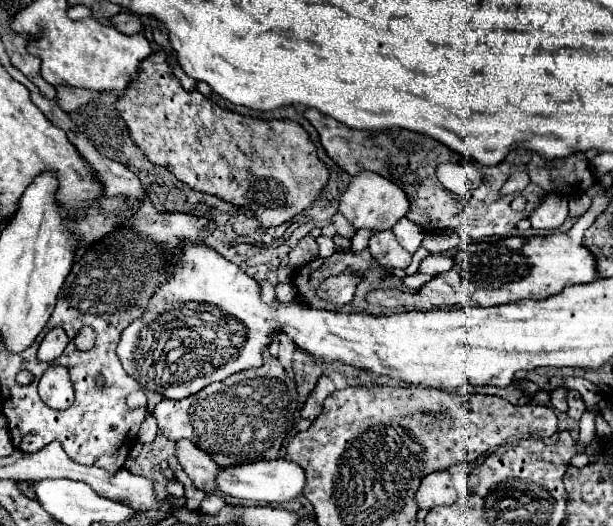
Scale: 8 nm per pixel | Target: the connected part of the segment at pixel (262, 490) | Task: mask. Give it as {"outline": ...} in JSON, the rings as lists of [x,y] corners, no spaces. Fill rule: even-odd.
{"outline":[[[275,459],[275,461],[255,461],[255,463],[245,463],[245,465],[235,465],[235,467],[227,467],[227,469],[221,469],[219,471],[219,477],[217,477],[217,485],[219,485],[219,491],[221,489],[227,489],[231,491],[233,495],[229,497],[235,497],[235,499],[241,499],[241,501],[267,501],[267,503],[285,503],[285,501],[291,501],[291,499],[297,499],[303,495],[303,489],[305,489],[305,473],[299,465],[295,465],[293,461],[287,461],[287,459]]]}

